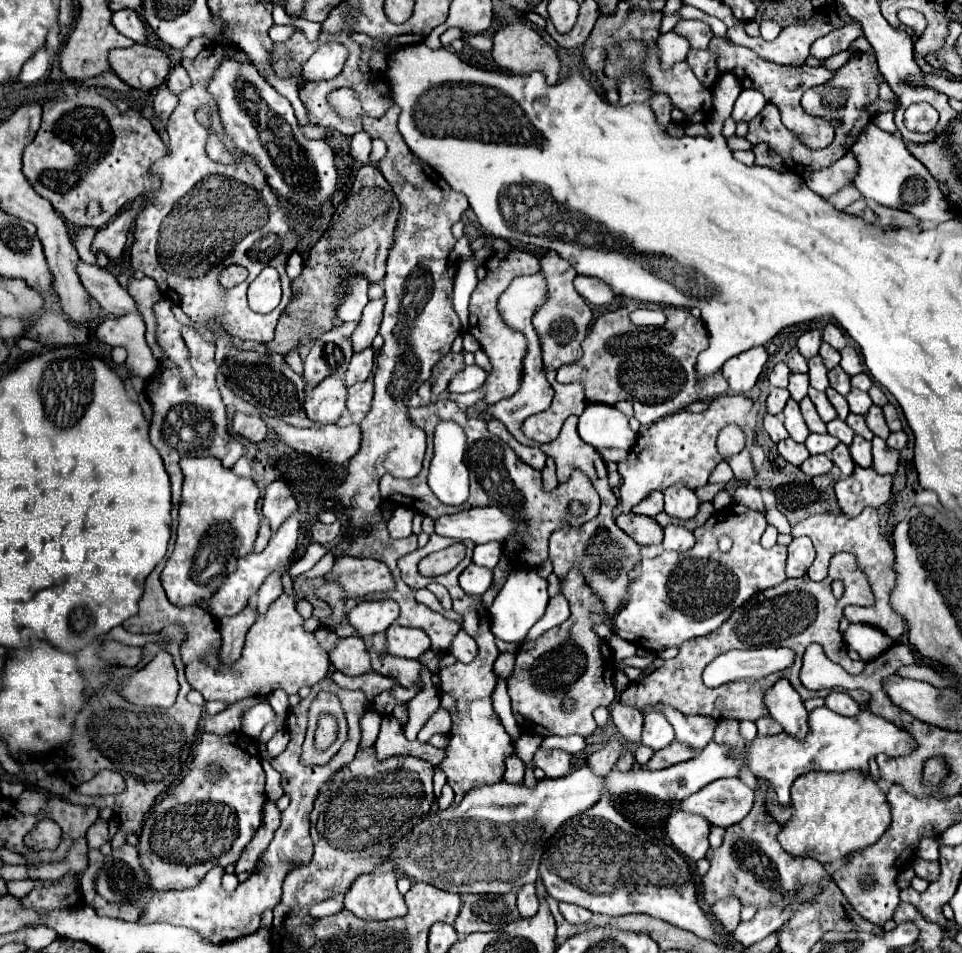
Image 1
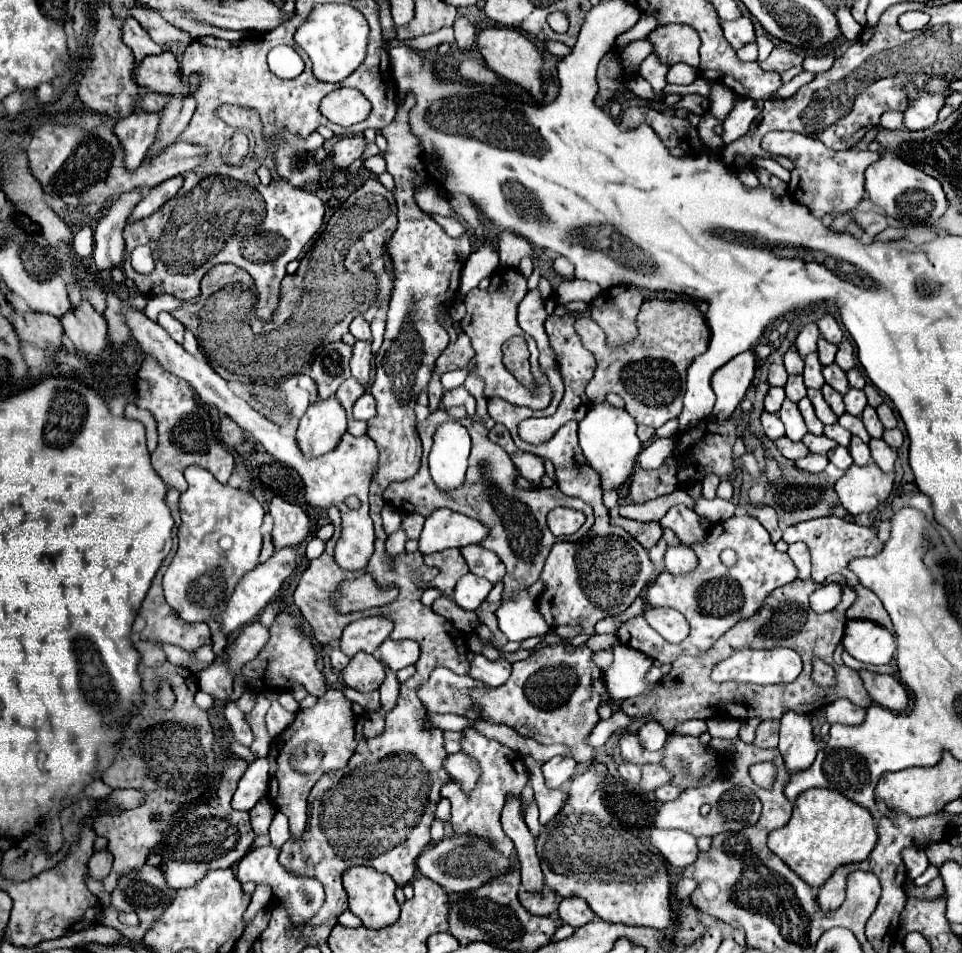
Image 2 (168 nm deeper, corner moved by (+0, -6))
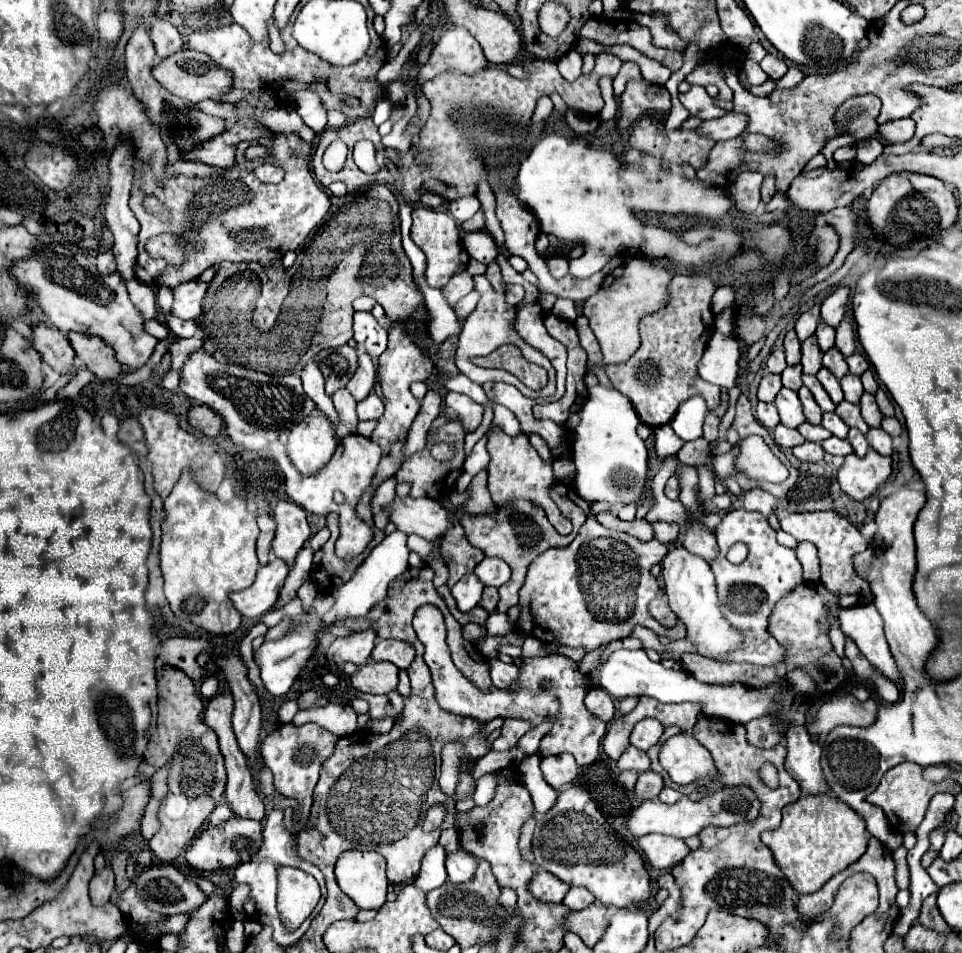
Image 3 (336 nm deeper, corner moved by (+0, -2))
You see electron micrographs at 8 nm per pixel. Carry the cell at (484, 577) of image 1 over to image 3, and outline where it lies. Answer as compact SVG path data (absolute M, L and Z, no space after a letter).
M466 574L462 580L458 580L452 586L452 596L456 598L458 610L470 612L480 602L482 590L484 590L484 584L474 574Z

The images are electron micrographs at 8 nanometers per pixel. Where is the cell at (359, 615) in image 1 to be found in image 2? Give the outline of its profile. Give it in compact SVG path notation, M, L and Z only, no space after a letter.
M382 616L360 618L344 628L344 634L340 638L340 648L348 658L352 658L360 650L372 654L390 636L392 626L394 622L390 622L390 618Z

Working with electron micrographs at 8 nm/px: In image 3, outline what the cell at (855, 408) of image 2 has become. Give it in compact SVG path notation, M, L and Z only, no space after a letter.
M846 374L842 380L842 390L844 390L844 398L852 404L858 404L860 402L860 396L864 394L864 388L862 388L862 382L860 382L860 376L852 376L852 374Z

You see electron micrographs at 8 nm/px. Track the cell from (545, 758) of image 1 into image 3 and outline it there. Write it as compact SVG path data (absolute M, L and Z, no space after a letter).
M558 754L558 756L542 758L540 770L544 774L544 780L554 790L562 790L562 786L572 784L572 780L578 776L578 766L572 754Z

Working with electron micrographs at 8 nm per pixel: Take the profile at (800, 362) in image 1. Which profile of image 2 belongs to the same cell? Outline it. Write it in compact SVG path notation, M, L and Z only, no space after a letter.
M790 346L788 352L784 354L784 368L788 374L802 374L804 370L804 360L800 358L796 346Z

